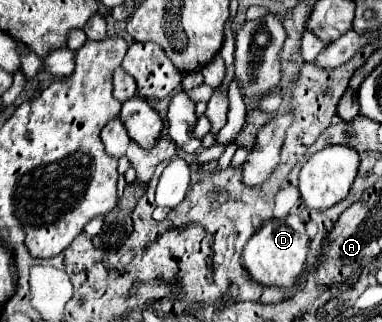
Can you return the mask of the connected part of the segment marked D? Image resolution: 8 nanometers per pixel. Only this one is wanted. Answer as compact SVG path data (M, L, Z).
M289 214L285 218L267 220L245 244L243 250L243 266L247 272L263 286L275 288L289 288L297 282L305 258L309 250L309 236L305 234L305 224L297 214Z

